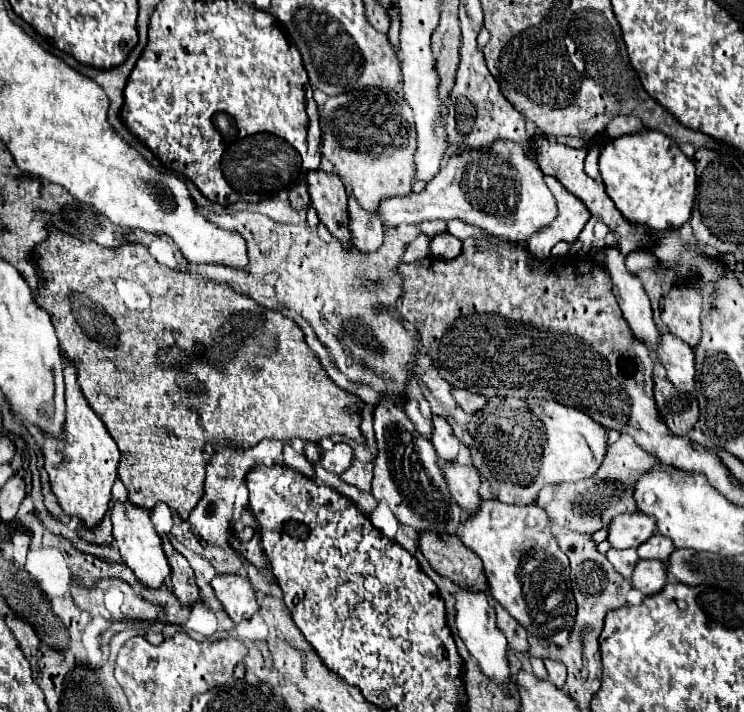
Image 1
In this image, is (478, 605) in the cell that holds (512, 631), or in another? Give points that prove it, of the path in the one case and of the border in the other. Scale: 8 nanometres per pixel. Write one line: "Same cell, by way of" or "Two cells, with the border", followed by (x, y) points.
Two cells, with the border (494, 607), (498, 629), (500, 629), (500, 631), (502, 631), (502, 633), (504, 634), (504, 637), (506, 637), (510, 650)

